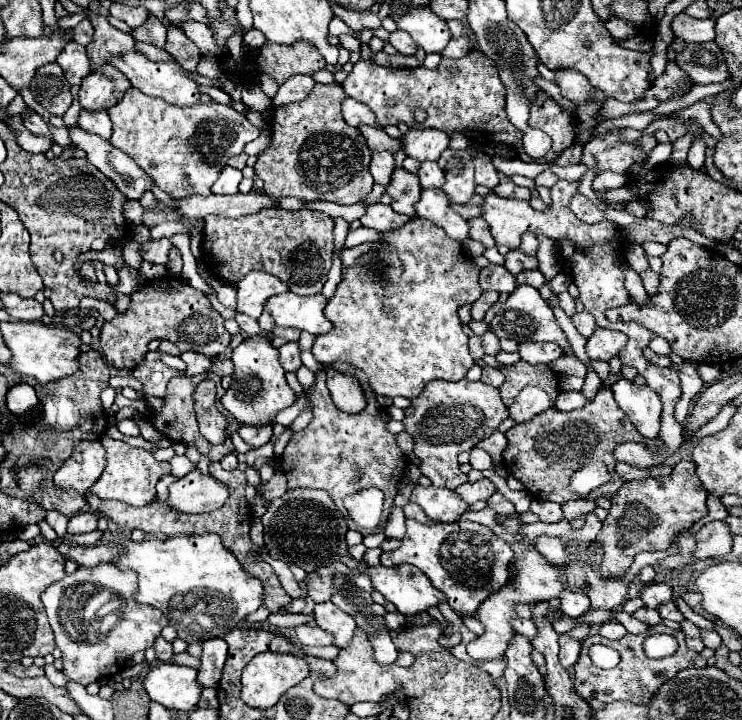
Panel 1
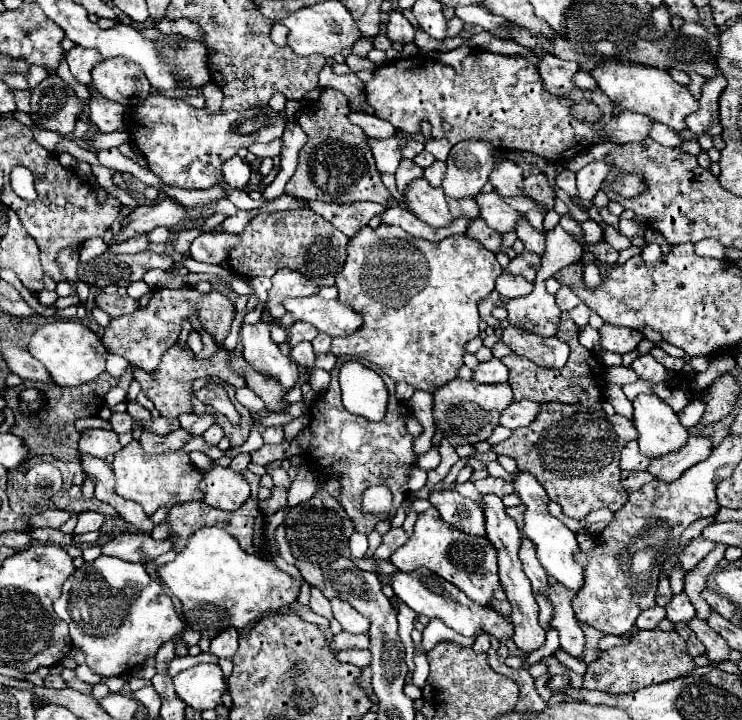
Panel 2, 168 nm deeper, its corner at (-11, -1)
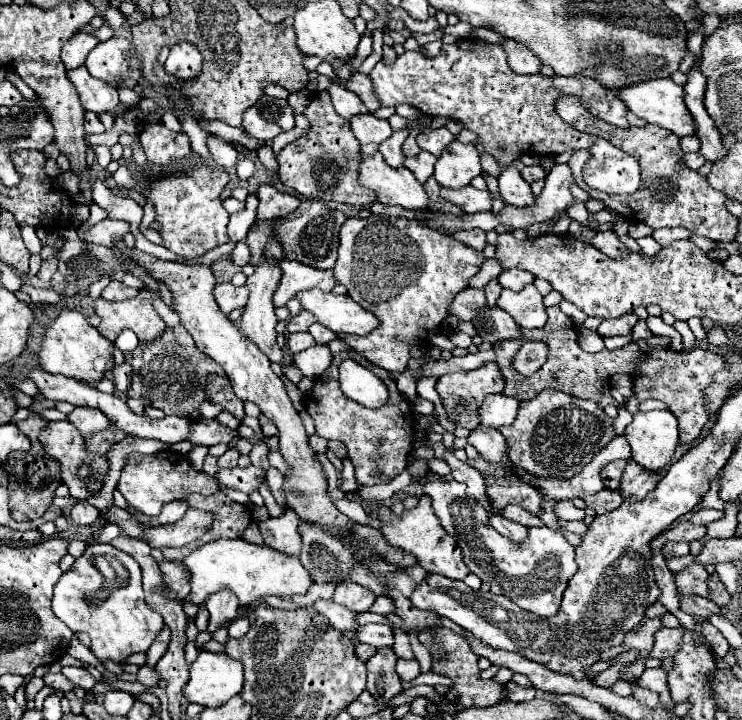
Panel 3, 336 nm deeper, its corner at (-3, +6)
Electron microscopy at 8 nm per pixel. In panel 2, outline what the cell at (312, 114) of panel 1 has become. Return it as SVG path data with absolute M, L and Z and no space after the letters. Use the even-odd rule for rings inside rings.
M324 88L316 104L302 110L298 124L306 132L308 142L298 154L298 168L286 184L286 194L304 200L322 200L336 204L350 204L356 200L386 204L390 192L380 182L368 138L362 128L348 120L348 98L332 88Z

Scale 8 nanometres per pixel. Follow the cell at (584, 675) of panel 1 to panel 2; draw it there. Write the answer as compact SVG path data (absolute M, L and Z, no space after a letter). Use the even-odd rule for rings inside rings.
M640 630L638 634L632 636L628 644L614 646L606 652L598 652L598 658L588 664L588 670L584 676L584 688L620 696L620 694L636 692L650 684L660 684L660 682L680 678L684 674L690 674L694 668L696 668L694 658L688 656L684 638L676 630L672 632L664 632L664 630L642 632ZM674 660L680 660L680 662L674 662Z

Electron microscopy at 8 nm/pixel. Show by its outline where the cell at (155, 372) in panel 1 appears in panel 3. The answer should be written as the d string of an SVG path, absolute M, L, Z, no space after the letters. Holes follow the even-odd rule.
M178 325L168 327L156 341L140 343L134 351L124 353L126 361L132 365L132 383L128 387L128 397L140 399L146 407L158 407L166 415L188 417L192 421L200 419L202 393L194 393L194 375L222 373L224 369L216 365L208 355L194 347L190 333Z

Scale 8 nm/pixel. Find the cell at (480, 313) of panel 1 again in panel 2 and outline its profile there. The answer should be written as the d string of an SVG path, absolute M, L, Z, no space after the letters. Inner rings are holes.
M494 290L490 296L486 296L484 300L480 300L478 302L478 310L480 310L480 320L484 320L488 326L492 326L492 328L498 328L500 326L500 322L492 316L492 310L498 306L498 302L502 300L502 296Z

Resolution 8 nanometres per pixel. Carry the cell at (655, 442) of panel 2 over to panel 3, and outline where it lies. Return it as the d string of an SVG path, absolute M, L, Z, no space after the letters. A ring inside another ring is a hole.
M668 409L640 411L626 427L624 437L632 447L632 459L646 471L658 473L670 463L678 445L678 421Z

